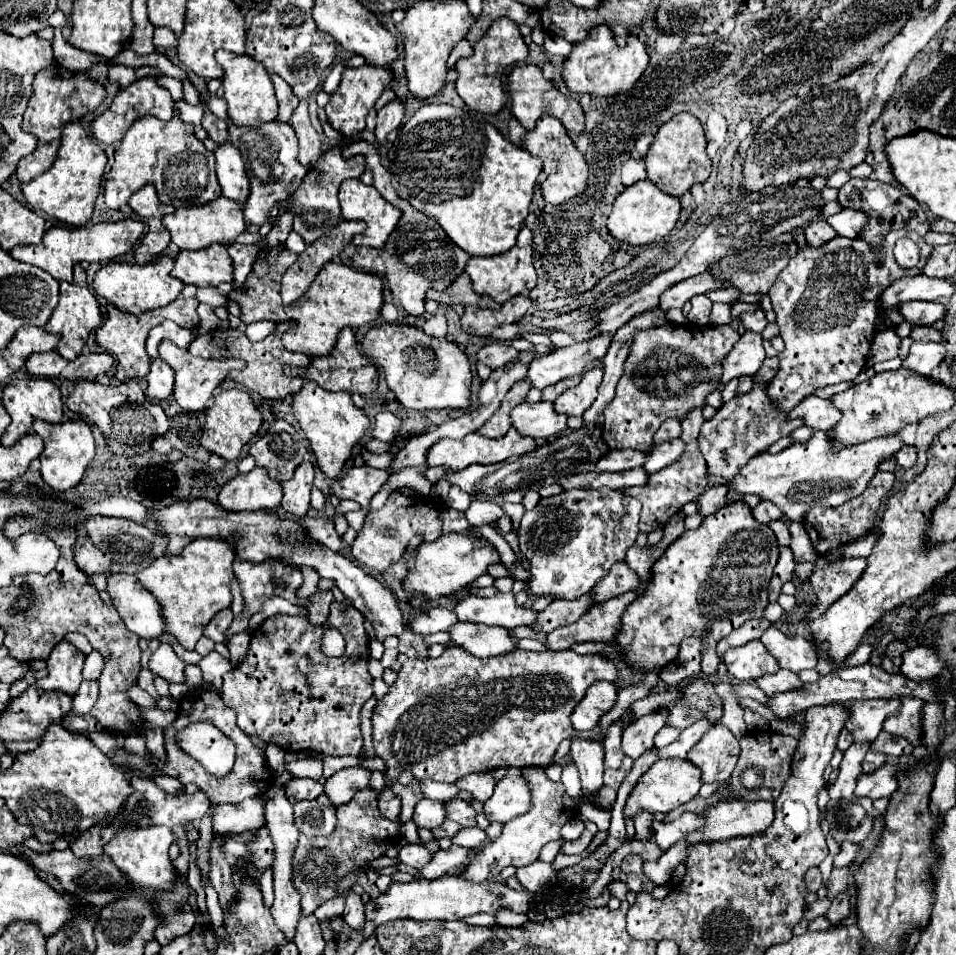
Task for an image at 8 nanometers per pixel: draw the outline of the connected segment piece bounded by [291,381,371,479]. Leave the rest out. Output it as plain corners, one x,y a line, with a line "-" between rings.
307,381
299,393
293,395
293,415
299,421
299,427
303,429
305,437
309,439
309,445
317,457
319,469
331,477
337,479
343,465
349,461
353,447
365,437
365,433
371,429
371,421
367,415
355,407
349,393
331,393
325,389
319,389
313,381

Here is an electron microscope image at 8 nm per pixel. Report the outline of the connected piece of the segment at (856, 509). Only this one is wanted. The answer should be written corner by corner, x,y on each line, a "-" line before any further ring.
877,473
873,479
871,479
871,485
867,487
867,493
839,505
839,507
821,507
821,505
815,505
807,517
803,519
803,525
807,529
807,533
811,535
811,541
813,541
813,547
817,549
819,555
827,553
829,549
835,549
839,545
845,545
861,535
865,535
867,531
871,531
879,519
879,509
883,505
883,501
889,497
889,493
895,489
895,473

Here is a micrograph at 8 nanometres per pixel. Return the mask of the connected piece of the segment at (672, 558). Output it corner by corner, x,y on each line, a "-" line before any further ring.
735,501
705,517
699,529
685,531
669,549
659,557
653,569
653,577
645,589
643,597
637,597
629,609
623,613
623,631
619,631
617,647
625,655
627,663
639,667
643,671
663,667
675,659
679,653
679,645
691,633
703,633
707,629
711,637
707,637
707,653
703,655
701,669
705,675
715,675
719,659
715,655
715,645
723,637
727,637
733,629
741,627
745,621
753,617
761,617
767,601
767,587
777,565
779,543
771,527
755,521
751,507
745,501

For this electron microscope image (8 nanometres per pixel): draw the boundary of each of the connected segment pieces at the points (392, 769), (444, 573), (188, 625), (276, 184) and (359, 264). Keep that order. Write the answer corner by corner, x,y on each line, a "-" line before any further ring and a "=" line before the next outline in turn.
451,645
437,659
431,659
431,657
427,657
427,659
407,659
403,663
401,671
399,671
397,681
391,685
389,695
379,699
377,707
373,711
373,745
375,745
375,753
387,765
387,781
393,781
401,769
411,769
415,779
433,779
433,781
441,781
441,783
455,783
459,777
463,777
467,773
487,773
487,771
493,771
497,767
519,767
519,769
521,767
543,767
543,769
547,769
547,767
553,765
553,757
557,753
559,743
563,739
575,735
575,729
571,729
569,715
573,713
579,699
583,699
589,685
593,681
599,681
599,679
615,681
617,679
615,663
605,655
577,655
575,651
533,653
533,651
521,651
519,649
519,653
509,653
507,657
481,659
481,657
475,657
475,655
467,653
465,649
459,649
457,645
=
469,529
467,533
447,533
431,543
419,545
415,561
407,565
409,575
403,579
403,589
409,595
423,593
431,599
447,597
451,593
461,591
463,587
471,585
481,575
485,575
489,565
493,565
493,563
501,563
501,555
485,537
479,535
477,529
=
193,539
181,555
163,555
147,569
137,573
137,579
147,591
151,591
163,609
165,631
173,633
185,649
195,649
195,643
203,635
205,625
223,609
231,605
229,585
235,579
233,573
235,547
223,539
=
277,121
261,127
237,127
229,123
229,141
235,143
243,155
245,171
251,181
251,193
243,205
247,223
263,225
269,221
269,211
277,201
291,195
307,169
297,161
297,137
291,125
279,125
=
343,141
341,143
341,153
345,159
353,157
353,153
363,153
367,159
369,169
373,171
373,179
375,179
375,189
397,209
401,209
403,217
397,223
395,231
389,235
387,243
383,249
371,249
371,247
359,247
357,253
353,255
353,267
367,271
367,273
375,273
381,277
387,277
389,285
391,285
391,293
393,297
399,301
399,305
413,317
419,317
425,313
425,295
429,289
437,289
437,291
445,291
447,287
453,285
453,281
465,271
465,265
469,261
471,255
467,255
463,249
459,249
449,237
447,233
441,229
441,225
423,215
421,211
417,211
409,201
403,201
393,185
391,185
391,175
387,173
387,169
381,165
379,153
377,153
377,145
369,143
369,141

